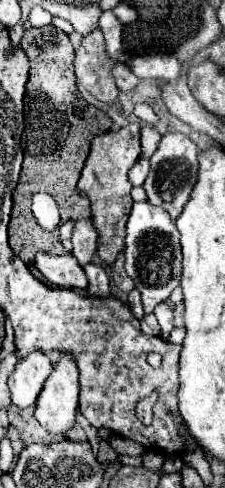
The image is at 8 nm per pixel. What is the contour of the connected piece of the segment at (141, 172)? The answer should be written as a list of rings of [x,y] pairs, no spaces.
[[[138,159],[138,161],[132,165],[132,169],[128,171],[128,179],[130,179],[130,183],[132,183],[132,185],[142,185],[142,183],[144,183],[144,179],[146,179],[146,175],[149,173],[149,170],[149,160]]]

